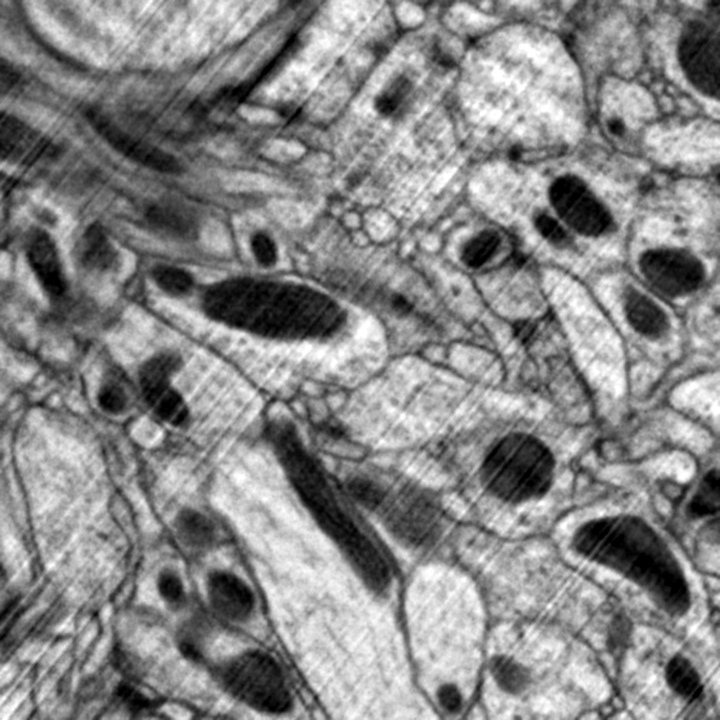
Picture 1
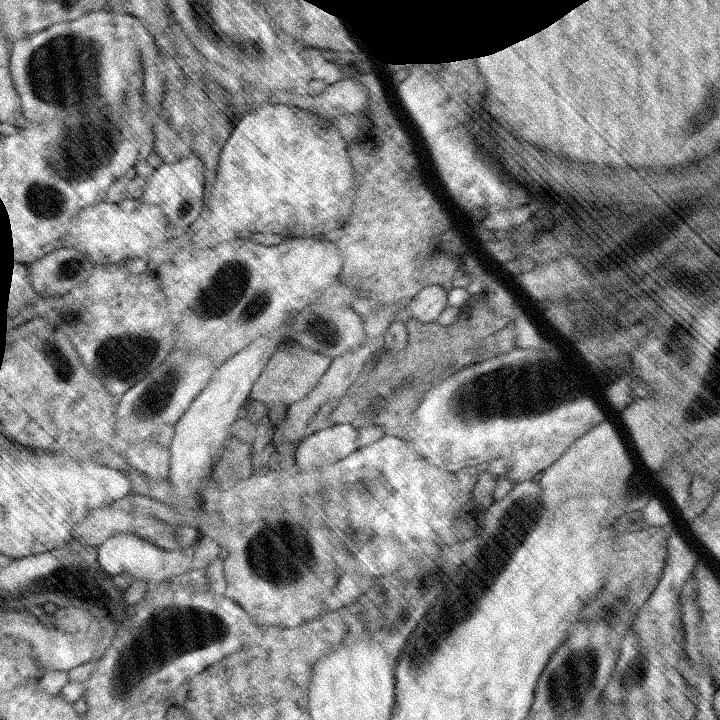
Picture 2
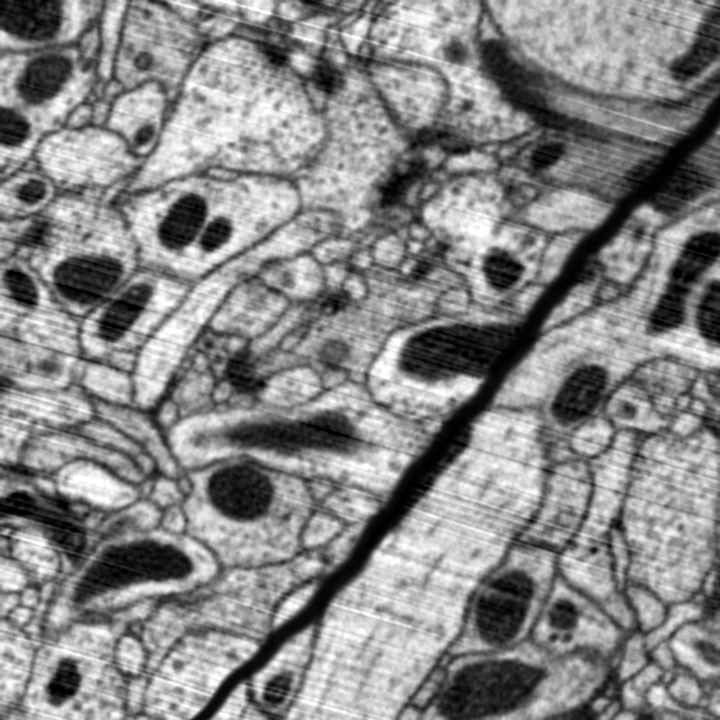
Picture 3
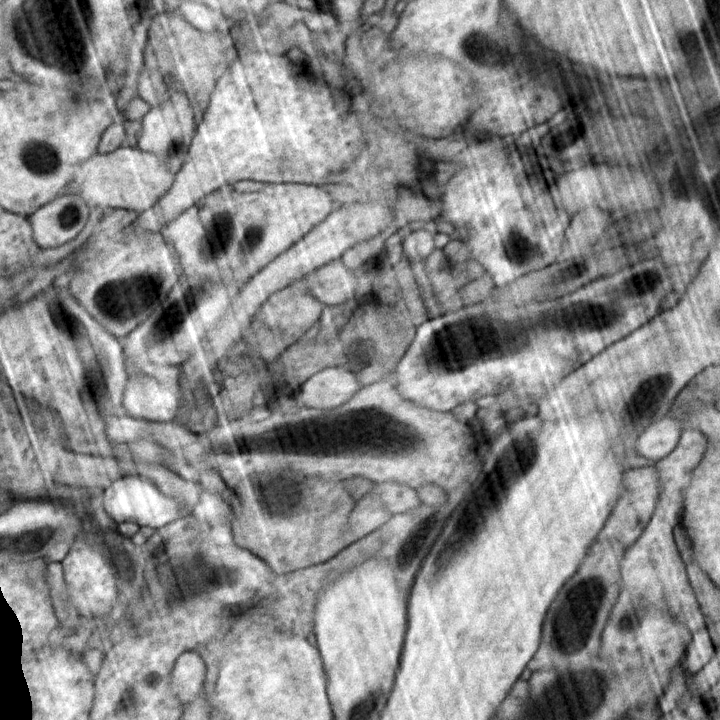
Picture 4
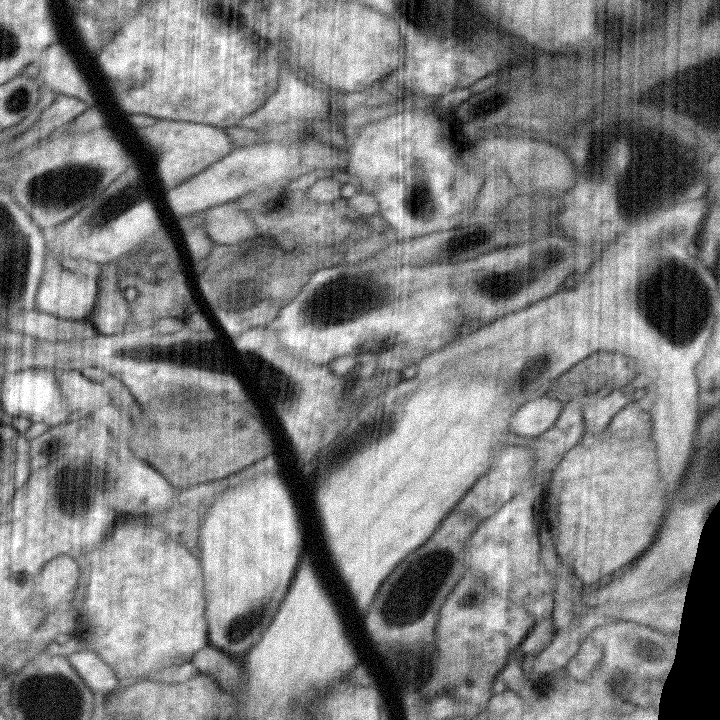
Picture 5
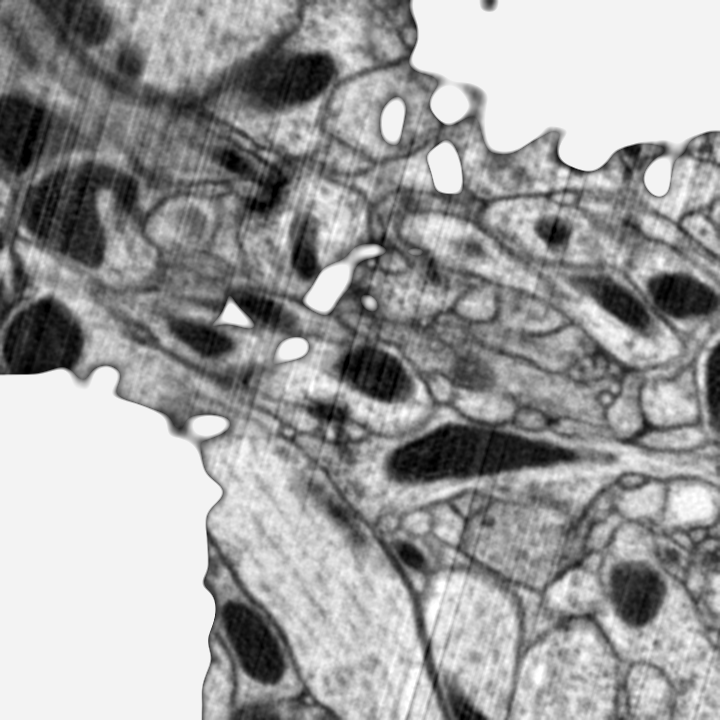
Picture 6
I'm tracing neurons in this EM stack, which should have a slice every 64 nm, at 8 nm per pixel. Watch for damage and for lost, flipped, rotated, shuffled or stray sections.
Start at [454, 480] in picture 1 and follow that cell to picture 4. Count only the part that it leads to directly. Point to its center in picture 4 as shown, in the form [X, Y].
[396, 499]

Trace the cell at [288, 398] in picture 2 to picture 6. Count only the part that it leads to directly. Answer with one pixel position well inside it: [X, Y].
[520, 314]

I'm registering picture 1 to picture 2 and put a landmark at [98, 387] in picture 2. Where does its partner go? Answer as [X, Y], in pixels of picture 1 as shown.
[697, 299]

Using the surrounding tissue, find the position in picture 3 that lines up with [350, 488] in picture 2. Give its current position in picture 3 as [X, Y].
[314, 431]

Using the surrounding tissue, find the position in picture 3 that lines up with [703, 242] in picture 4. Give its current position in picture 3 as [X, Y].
[647, 237]

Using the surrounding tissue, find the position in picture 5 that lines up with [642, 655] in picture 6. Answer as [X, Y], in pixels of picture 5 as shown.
[64, 550]

